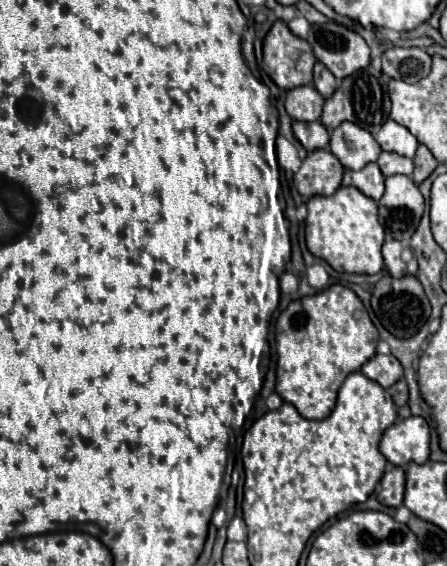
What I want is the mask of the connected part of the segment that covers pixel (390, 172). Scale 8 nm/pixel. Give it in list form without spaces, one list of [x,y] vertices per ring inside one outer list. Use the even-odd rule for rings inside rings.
[[[382,152],[378,158],[378,166],[382,168],[382,174],[388,176],[396,176],[396,174],[404,174],[404,176],[412,176],[414,170],[414,162],[410,158],[398,156],[394,152]]]

